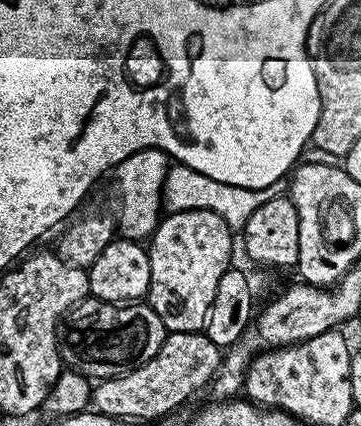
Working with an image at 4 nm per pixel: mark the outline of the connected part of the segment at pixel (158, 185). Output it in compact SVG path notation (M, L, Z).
M141 149L135 155L123 159L123 163L116 166L117 173L117 213L115 212L115 229L126 241L144 242L153 236L157 223L163 216L163 194L165 191L165 176L171 168L171 158L161 149Z

